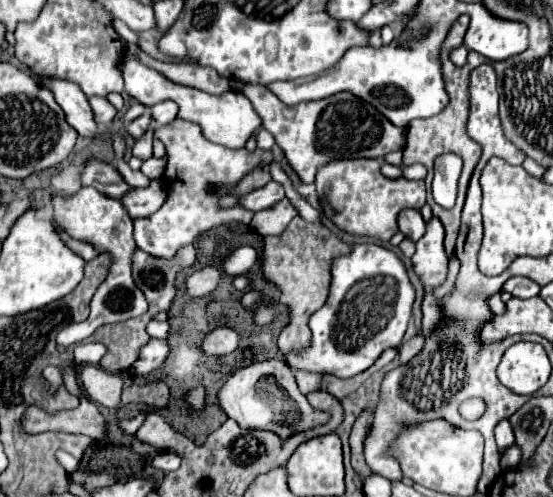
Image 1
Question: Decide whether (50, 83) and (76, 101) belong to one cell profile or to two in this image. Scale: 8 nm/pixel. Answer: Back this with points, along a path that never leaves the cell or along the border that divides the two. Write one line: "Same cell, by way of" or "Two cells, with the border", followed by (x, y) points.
Same cell, by way of (65, 89)

